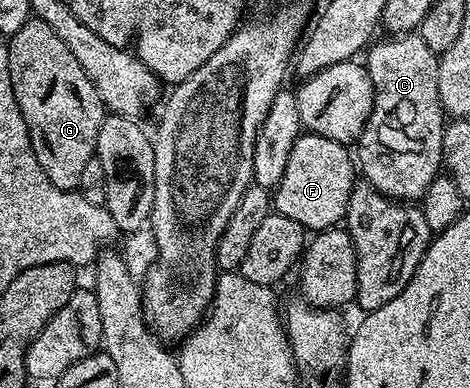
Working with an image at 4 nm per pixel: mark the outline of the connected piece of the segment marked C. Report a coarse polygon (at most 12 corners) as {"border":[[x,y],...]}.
{"border":[[418,32],[365,53],[366,184],[415,203],[440,176],[439,57]]}

